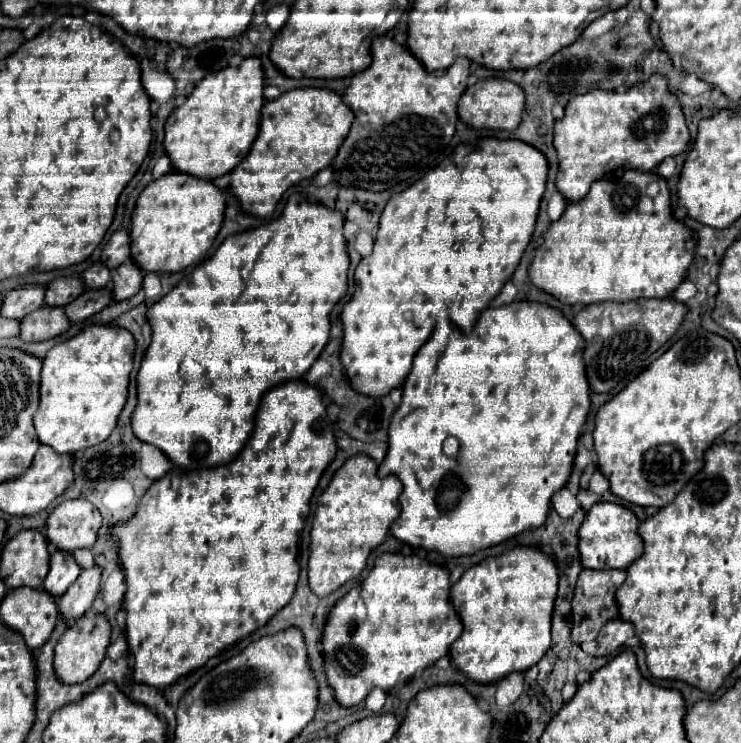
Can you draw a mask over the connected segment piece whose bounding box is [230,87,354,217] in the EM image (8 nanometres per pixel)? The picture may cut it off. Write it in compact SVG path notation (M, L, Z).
M292 89L268 101L262 109L258 137L246 161L232 171L230 187L240 207L256 217L272 215L288 187L314 177L334 161L352 123L354 113L350 105L332 89Z

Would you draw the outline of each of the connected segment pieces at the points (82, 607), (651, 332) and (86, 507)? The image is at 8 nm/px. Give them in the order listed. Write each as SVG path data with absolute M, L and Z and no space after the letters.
M92 565L92 567L84 569L80 573L78 581L74 581L74 585L70 585L70 589L60 597L60 601L58 601L60 613L68 621L76 621L82 613L86 613L92 607L98 591L100 591L100 581L102 581L100 565Z
M672 297L640 299L626 303L592 303L576 313L574 327L586 339L586 375L594 393L610 393L636 379L650 359L680 327L686 305Z
M68 499L48 517L46 537L62 551L94 547L102 527L100 511L86 499Z

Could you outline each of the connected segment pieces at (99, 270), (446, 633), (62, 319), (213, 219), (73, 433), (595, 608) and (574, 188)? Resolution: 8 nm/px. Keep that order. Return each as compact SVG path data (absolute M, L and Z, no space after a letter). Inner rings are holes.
M94 263L92 267L88 267L84 271L82 277L84 277L84 283L86 283L88 289L90 287L92 289L102 289L102 287L108 287L110 281L112 281L112 273L104 263Z
M384 553L376 559L370 575L362 585L344 595L330 611L330 621L326 621L326 637L322 639L326 657L328 683L334 689L336 701L340 705L352 707L366 699L366 695L380 687L390 691L394 685L408 681L416 671L434 665L438 659L446 657L450 645L460 637L464 625L450 601L450 571L436 565L418 561L416 555L402 557L402 553Z
M40 307L38 311L22 319L20 337L24 341L46 341L64 331L68 331L70 321L64 313L64 307Z
M168 173L144 187L136 201L136 209L132 215L132 227L130 227L130 239L132 239L132 259L140 265L142 271L182 271L188 265L198 263L208 249L212 247L222 221L224 221L224 209L226 209L226 193L216 187L210 179L198 179L188 173Z
M88 325L72 339L54 345L46 357L40 375L40 409L34 415L34 427L40 443L50 445L56 453L76 453L102 443L116 427L128 397L128 381L134 367L136 341L130 331L114 325Z
M582 569L576 589L574 589L574 599L572 599L572 641L574 643L584 643L584 641L594 641L606 621L610 617L618 617L618 603L616 603L616 589L624 583L626 571L624 569Z
M654 73L644 83L632 85L624 93L592 89L584 95L576 95L570 99L566 113L568 115L558 119L554 125L554 147L560 159L560 173L556 177L556 187L568 201L584 199L594 181L618 177L626 169L656 171L666 157L676 157L684 153L690 143L690 131L684 121L680 99L676 93L670 91L668 79L660 73Z

